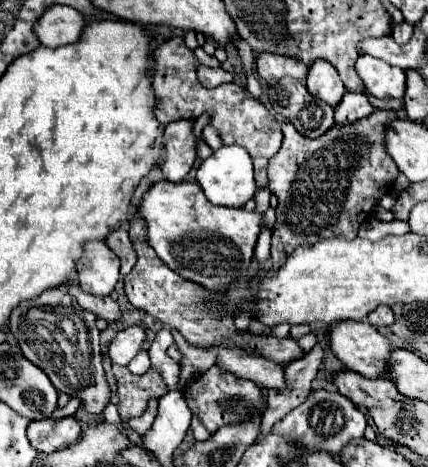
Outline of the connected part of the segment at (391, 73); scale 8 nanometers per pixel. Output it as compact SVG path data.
M360 55L356 61L356 73L366 85L366 91L374 97L402 99L406 93L406 73L400 67L388 65L372 55Z

